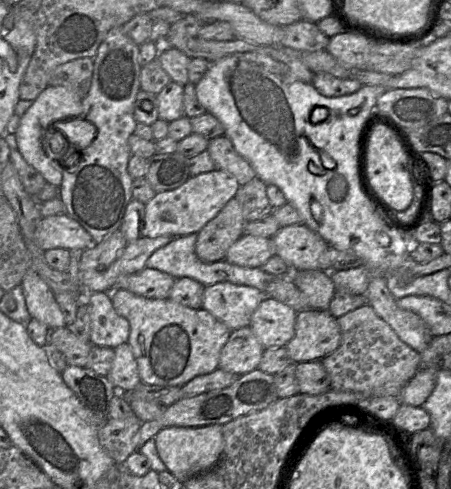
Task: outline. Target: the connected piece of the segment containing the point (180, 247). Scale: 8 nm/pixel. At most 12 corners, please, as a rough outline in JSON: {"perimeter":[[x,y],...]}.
{"perimeter":[[197,234],[174,238],[146,267],[205,287],[219,282],[264,291],[272,278],[261,268],[225,259],[211,263],[195,253]]}

